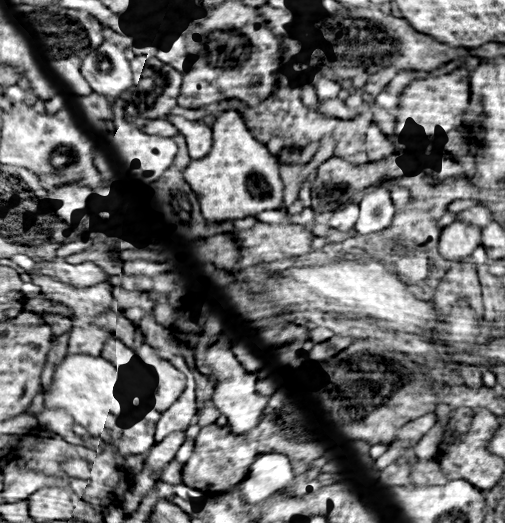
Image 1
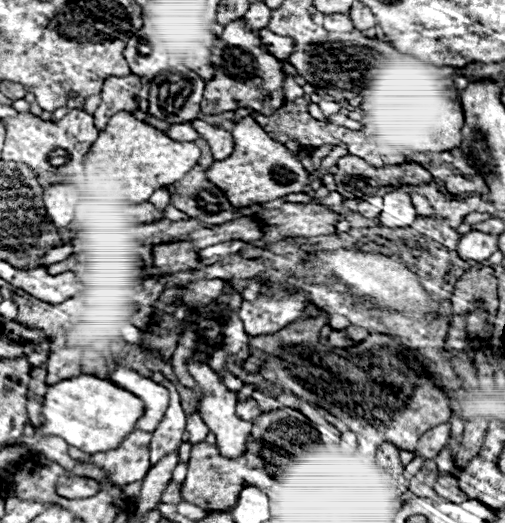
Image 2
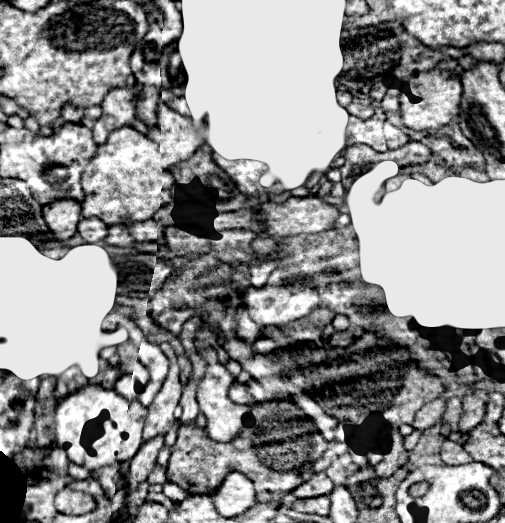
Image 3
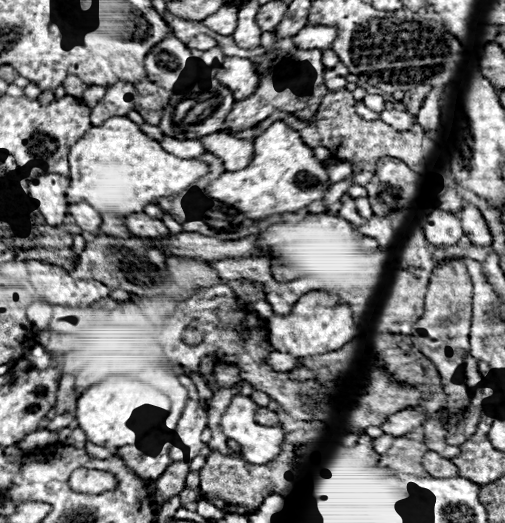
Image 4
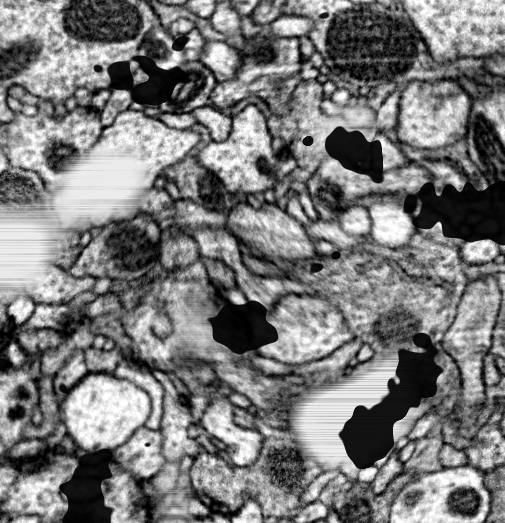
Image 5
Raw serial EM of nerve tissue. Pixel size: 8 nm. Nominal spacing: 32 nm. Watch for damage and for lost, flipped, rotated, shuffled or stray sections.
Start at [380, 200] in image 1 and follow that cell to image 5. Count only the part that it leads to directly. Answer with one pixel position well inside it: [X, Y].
[394, 230]

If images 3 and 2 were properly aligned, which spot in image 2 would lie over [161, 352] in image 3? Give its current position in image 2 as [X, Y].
[156, 382]

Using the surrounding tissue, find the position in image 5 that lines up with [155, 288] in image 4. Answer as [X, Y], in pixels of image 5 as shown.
[139, 271]

